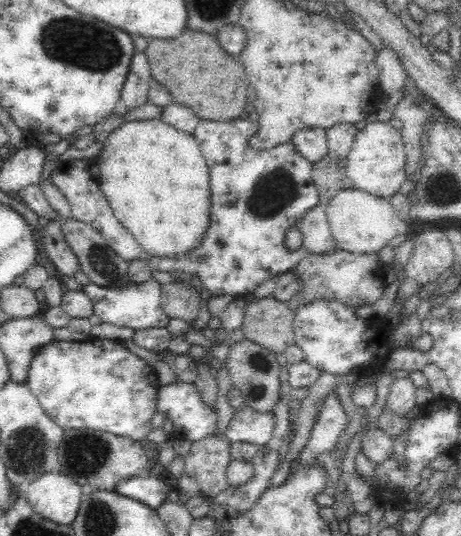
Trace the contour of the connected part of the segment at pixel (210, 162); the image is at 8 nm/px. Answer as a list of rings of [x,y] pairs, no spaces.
[[[236,118],[226,122],[200,119],[193,135],[209,168],[210,222],[194,249],[177,256],[151,256],[148,262],[154,270],[191,274],[197,285],[203,286],[210,297],[231,295],[237,298],[252,294],[262,282],[278,273],[292,271],[298,262],[309,256],[310,251],[304,246],[296,252],[289,252],[284,247],[284,232],[290,226],[299,225],[302,214],[319,203],[312,178],[313,163],[302,157],[291,141],[282,142],[268,150],[250,148],[249,138],[257,128],[258,123],[248,119]]]

